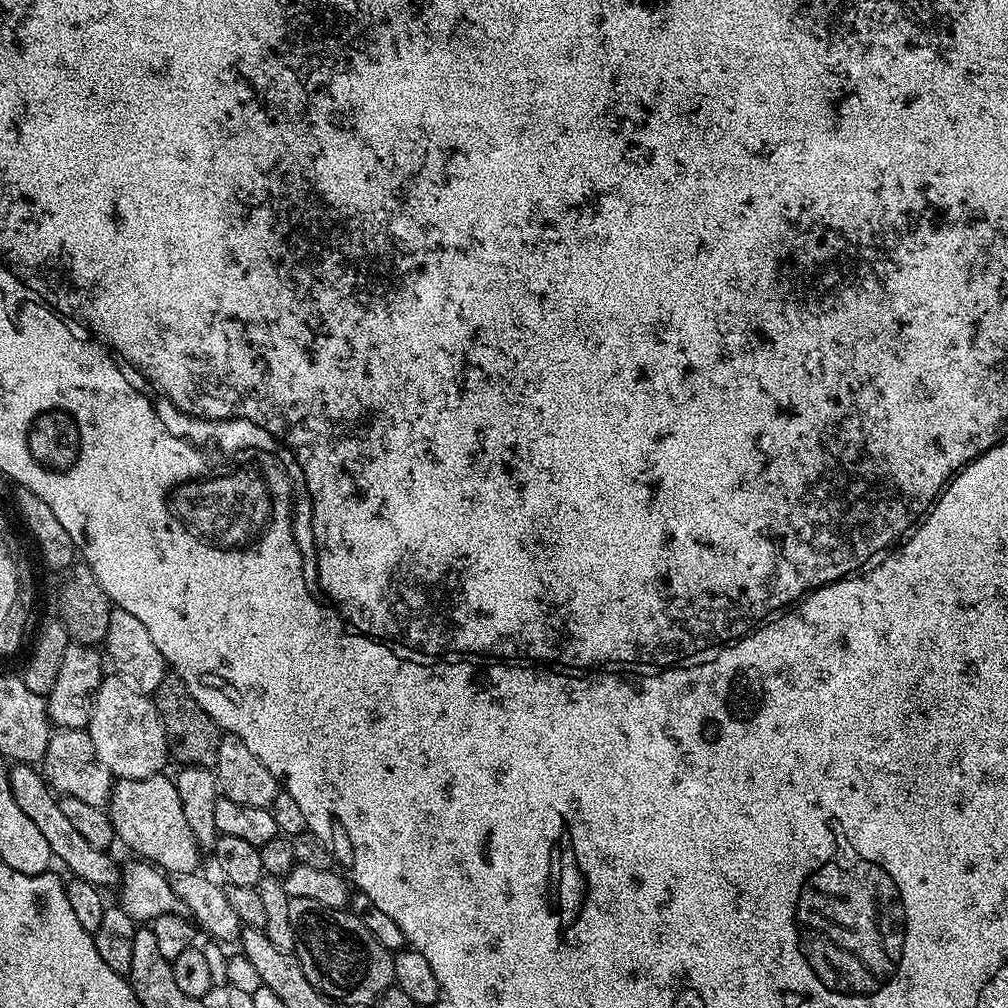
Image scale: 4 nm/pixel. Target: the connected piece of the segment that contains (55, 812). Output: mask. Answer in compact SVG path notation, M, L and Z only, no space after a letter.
M13 763L8 769L8 781L10 790L14 794L14 802L22 809L22 814L38 826L42 838L50 846L53 857L57 861L61 860L66 867L72 871L71 875L78 880L85 880L96 885L101 890L107 890L108 887L117 883L118 877L122 871L121 865L115 864L111 860L109 853L95 846L90 846L85 838L74 830L73 824L62 814L59 806L59 799L54 795L51 788L48 787L48 781L31 763Z

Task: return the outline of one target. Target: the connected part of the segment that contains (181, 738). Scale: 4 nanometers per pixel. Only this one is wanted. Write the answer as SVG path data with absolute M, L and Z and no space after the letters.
M165 674L158 690L152 693L151 698L162 718L162 726L166 730L169 757L173 761L177 760L177 765L180 766L215 769L222 730L210 718L210 714L206 714L206 710L198 706L186 682L182 682L182 678L174 674Z

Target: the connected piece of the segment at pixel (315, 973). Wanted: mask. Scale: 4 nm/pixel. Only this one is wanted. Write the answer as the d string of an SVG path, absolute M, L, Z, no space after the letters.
M291 898L290 926L294 926L294 955L300 959L302 974L310 982L310 986L330 1000L336 1001L337 1005L344 1004L368 1004L375 1005L380 995L394 984L393 953L383 948L370 930L360 921L359 915L342 908L327 908L311 898Z

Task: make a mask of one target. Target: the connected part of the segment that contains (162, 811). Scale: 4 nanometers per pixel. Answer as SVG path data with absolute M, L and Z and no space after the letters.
M167 775L151 776L141 780L117 779L112 785L112 796L106 811L112 820L115 839L132 852L137 852L141 861L147 862L165 873L177 876L190 874L199 869L202 849L194 838L194 832L186 823L182 811L182 798L178 798L175 779Z

